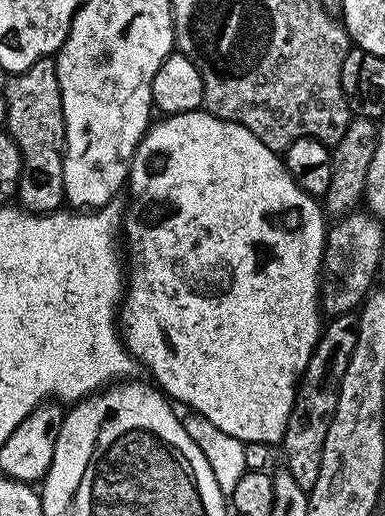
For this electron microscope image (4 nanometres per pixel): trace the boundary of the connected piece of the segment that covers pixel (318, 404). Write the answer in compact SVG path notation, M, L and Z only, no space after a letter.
M356 312L338 313L330 321L333 322L322 328L321 339L300 379L291 415L287 419L285 438L279 442L280 448L285 448L284 472L289 473L291 479L306 491L315 487L315 479L319 479L323 439L327 439L327 427L331 427L331 415L335 415L335 403L339 403L339 383L343 379L343 371L347 371L347 359L351 359L357 338Z

